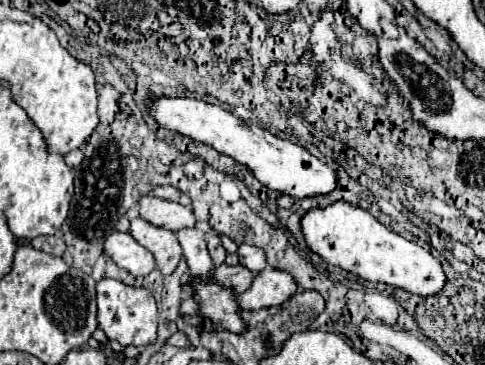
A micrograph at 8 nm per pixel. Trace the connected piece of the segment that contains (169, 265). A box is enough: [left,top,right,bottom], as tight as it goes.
[130,216,182,276]

